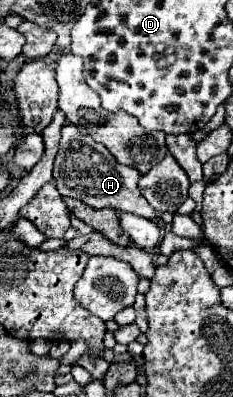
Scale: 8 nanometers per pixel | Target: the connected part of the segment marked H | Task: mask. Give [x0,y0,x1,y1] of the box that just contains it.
[53,123,161,225]

